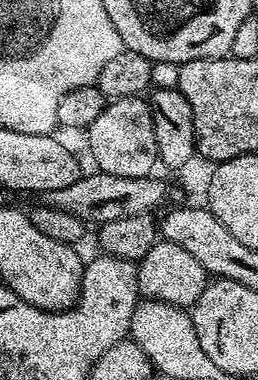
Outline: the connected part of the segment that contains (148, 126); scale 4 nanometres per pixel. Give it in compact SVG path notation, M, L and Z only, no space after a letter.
M145 97L116 98L107 101L104 112L88 128L90 154L99 171L112 176L149 178L159 165L156 132L152 124L150 103Z

